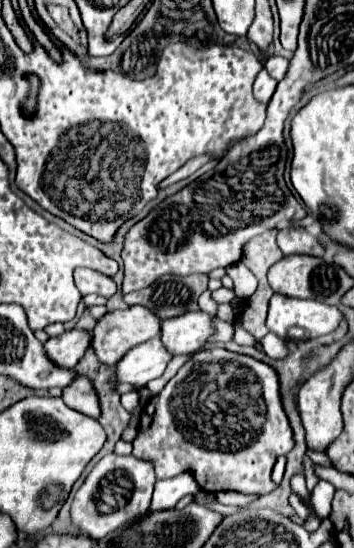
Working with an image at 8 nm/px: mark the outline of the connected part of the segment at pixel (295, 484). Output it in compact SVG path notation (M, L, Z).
M297 472L293 478L291 478L291 490L297 492L299 496L303 496L307 502L309 502L309 490L305 488L305 478L301 472Z

